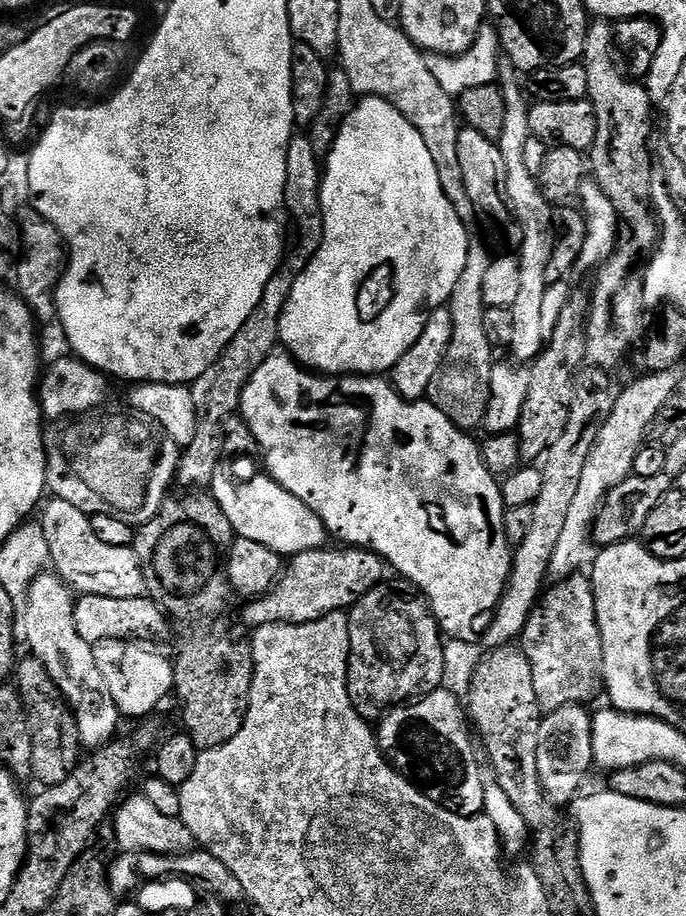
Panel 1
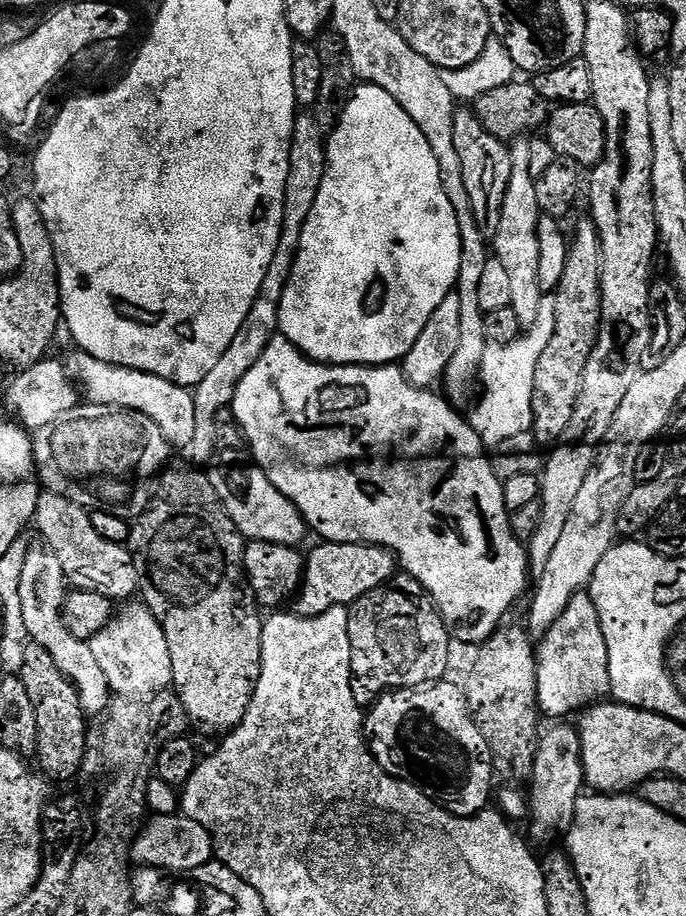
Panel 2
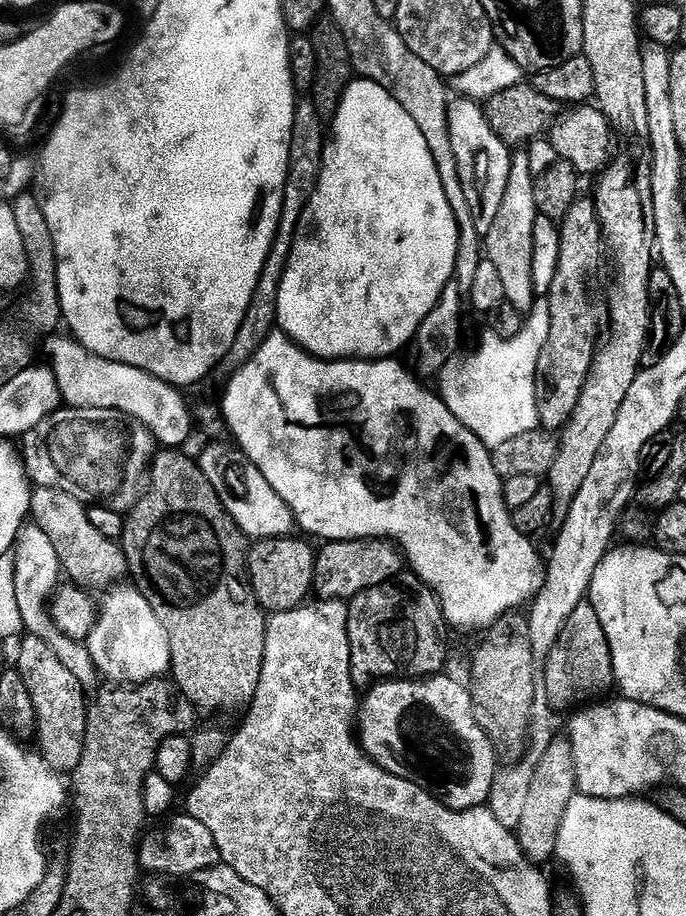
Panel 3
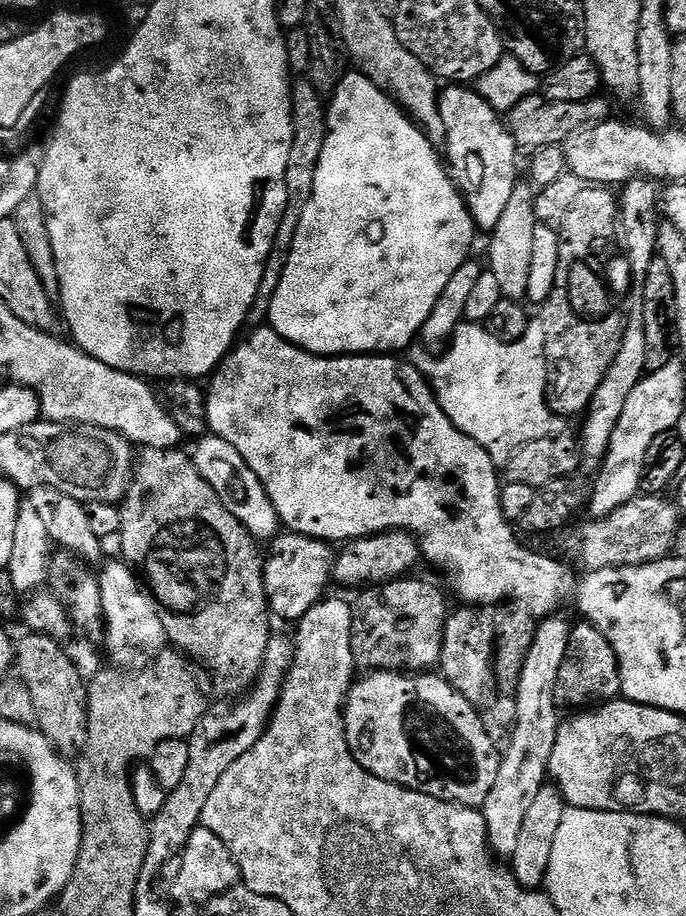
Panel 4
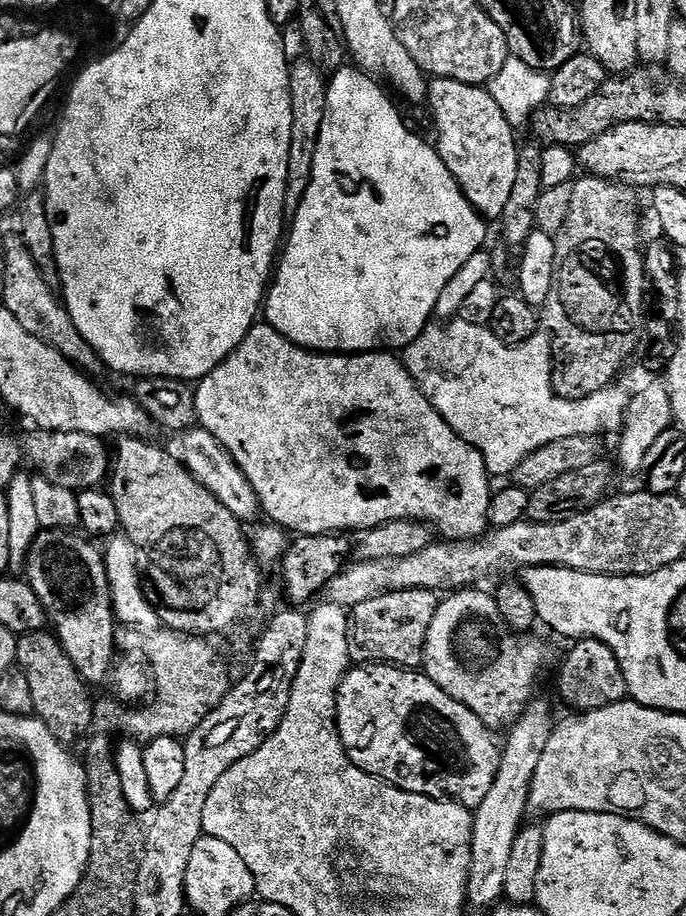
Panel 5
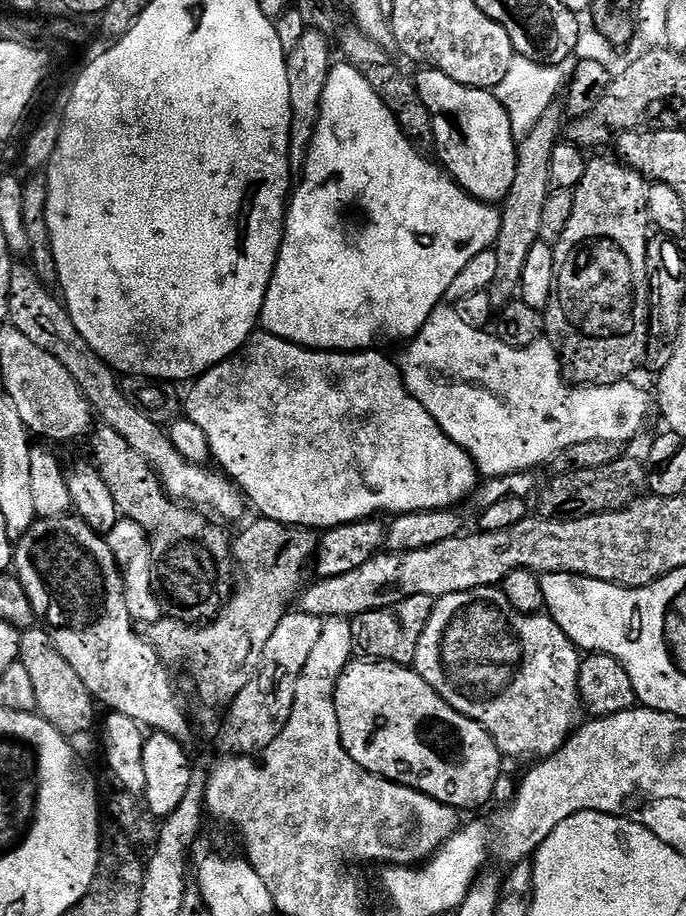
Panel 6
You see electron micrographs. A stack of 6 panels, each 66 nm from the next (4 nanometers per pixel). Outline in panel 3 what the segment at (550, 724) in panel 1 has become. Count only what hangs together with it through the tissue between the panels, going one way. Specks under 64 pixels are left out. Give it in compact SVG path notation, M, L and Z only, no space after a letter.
M557 738L542 758L539 767L536 768L536 780L530 788L530 795L522 814L522 822L518 822L514 830L520 849L532 864L544 866L542 864L548 859L551 861L555 857L558 830L562 830L562 818L566 818L566 806L570 806L570 802L577 794L572 745L567 739Z

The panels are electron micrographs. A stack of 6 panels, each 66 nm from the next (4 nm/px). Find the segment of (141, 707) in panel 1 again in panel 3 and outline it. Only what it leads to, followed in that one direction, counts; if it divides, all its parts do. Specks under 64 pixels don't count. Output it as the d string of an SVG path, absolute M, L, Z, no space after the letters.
M112 586L103 593L104 604L102 600L96 625L92 627L86 641L92 664L101 677L109 676L112 679L109 681L124 686L145 684L148 680L167 677L172 667L170 634L166 634L162 622L158 622L158 614L154 614L150 602L146 602L136 587L120 587L124 586Z

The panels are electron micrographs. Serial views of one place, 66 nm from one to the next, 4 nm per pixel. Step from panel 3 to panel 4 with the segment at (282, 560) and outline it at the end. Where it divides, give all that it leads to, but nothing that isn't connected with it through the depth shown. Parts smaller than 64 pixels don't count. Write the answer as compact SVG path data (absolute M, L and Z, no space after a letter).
M285 531L277 535L275 539L267 545L264 556L264 589L271 615L277 621L292 620L298 622L306 615L315 604L325 599L328 584L333 583L332 565L334 563L334 548L327 540L316 540L312 536L303 536L297 532Z

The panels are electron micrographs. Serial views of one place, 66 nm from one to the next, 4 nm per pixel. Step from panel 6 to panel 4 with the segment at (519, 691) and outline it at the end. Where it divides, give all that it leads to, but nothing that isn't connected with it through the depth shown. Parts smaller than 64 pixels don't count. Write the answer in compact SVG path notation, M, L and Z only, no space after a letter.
M476 606L460 607L464 608L457 612L455 609L444 624L444 641L438 668L444 679L450 681L471 704L483 706L488 699L493 699L492 684L494 688L497 683L494 667L496 621L491 611Z

